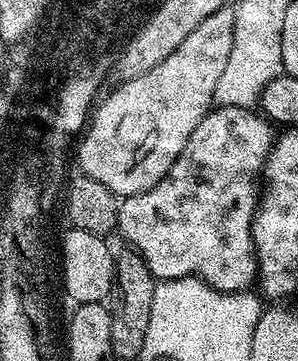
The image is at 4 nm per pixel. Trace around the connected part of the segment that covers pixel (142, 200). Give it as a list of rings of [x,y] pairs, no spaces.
[[[217,105],[215,108],[209,110],[207,116],[198,124],[198,128],[194,128],[190,140],[186,140],[186,148],[182,148],[178,160],[174,160],[174,164],[166,172],[166,176],[162,176],[162,180],[158,180],[158,184],[154,184],[154,188],[150,188],[145,194],[135,194],[120,202],[120,211],[118,212],[118,220],[116,221],[118,234],[121,234],[128,241],[125,243],[143,258],[155,278],[158,280],[167,280],[169,278],[201,278],[206,285],[213,286],[221,294],[238,294],[247,291],[251,287],[248,285],[251,282],[253,285],[257,281],[258,267],[256,265],[256,248],[252,239],[252,221],[256,215],[258,199],[262,193],[258,183],[261,181],[264,166],[272,151],[273,141],[273,123],[269,122],[263,113],[257,112],[252,108],[243,110],[237,106]]]

